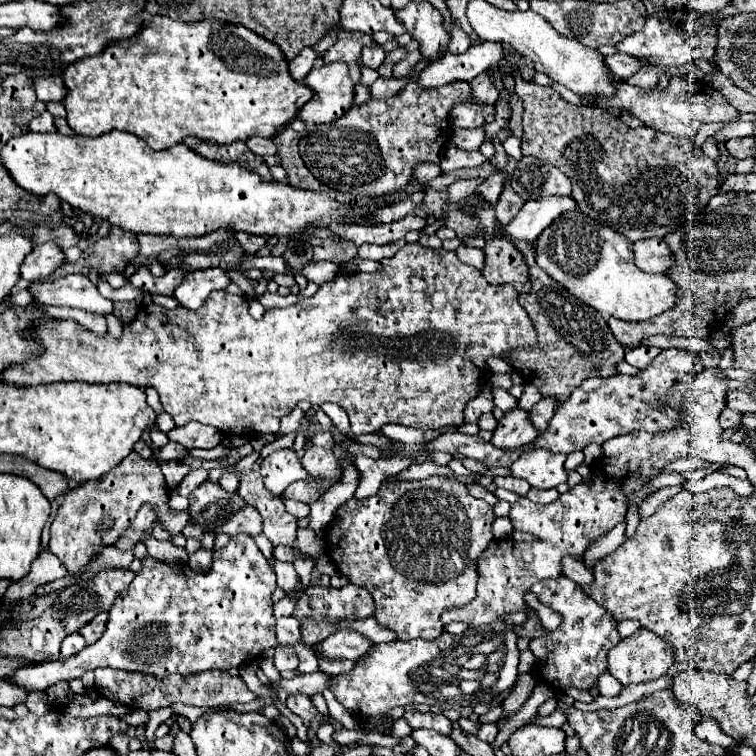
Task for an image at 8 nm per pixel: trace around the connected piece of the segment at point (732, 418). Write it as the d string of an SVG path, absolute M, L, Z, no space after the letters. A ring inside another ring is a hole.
M724 407L722 413L720 413L720 425L722 425L722 429L730 429L730 427L740 425L740 417L742 417L740 413L736 413L736 411Z

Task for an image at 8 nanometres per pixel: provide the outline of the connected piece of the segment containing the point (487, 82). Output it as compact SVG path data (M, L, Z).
M486 71L486 73L480 73L480 77L474 77L472 79L472 95L474 95L474 99L472 101L480 101L480 103L496 103L496 99L498 99L498 87L496 87L496 83L494 83L494 77L492 77L492 73L490 71Z

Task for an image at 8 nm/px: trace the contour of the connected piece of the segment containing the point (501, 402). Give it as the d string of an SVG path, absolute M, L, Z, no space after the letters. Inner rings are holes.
M492 389L492 393L494 393L494 405L498 407L498 409L502 409L504 413L506 411L510 411L510 409L514 409L516 407L516 397L512 397L508 391L504 391L504 389Z

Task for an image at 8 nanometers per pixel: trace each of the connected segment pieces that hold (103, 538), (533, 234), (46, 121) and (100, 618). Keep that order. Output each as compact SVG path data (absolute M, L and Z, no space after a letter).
M132 451L128 457L124 457L120 465L116 465L116 469L106 473L98 481L76 485L72 491L66 493L58 515L50 525L48 549L64 561L68 575L80 573L102 551L102 547L116 543L116 539L128 529L130 521L136 517L142 503L154 505L158 519L172 535L182 533L182 527L190 519L188 511L170 515L168 487L156 459L142 459L138 453Z
M550 195L550 197L530 199L520 209L520 213L510 221L510 225L500 229L500 235L508 233L514 239L534 241L560 215L576 209L578 205L570 195Z
M46 111L46 113L42 113L40 117L36 117L36 119L30 123L30 129L32 129L32 131L56 131L54 117Z
M104 611L104 613L98 613L88 625L84 625L84 629L80 629L80 633L84 635L84 639L86 639L88 645L92 645L94 641L100 639L100 635L106 629L106 623L108 623L108 613Z

